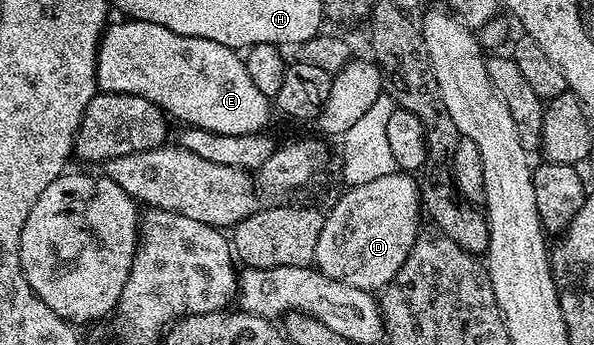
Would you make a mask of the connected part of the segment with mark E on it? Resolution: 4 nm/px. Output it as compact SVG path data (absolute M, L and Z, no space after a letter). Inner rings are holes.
M135 20L120 21L124 22L113 21L100 35L96 85L103 93L142 96L159 106L165 115L173 119L176 117L185 127L238 137L243 134L259 134L265 129L268 117L274 114L273 107L270 105L270 99L262 96L258 88L254 88L250 76L246 73L244 59L237 51L214 40L170 32L170 28L162 28L162 24Z

